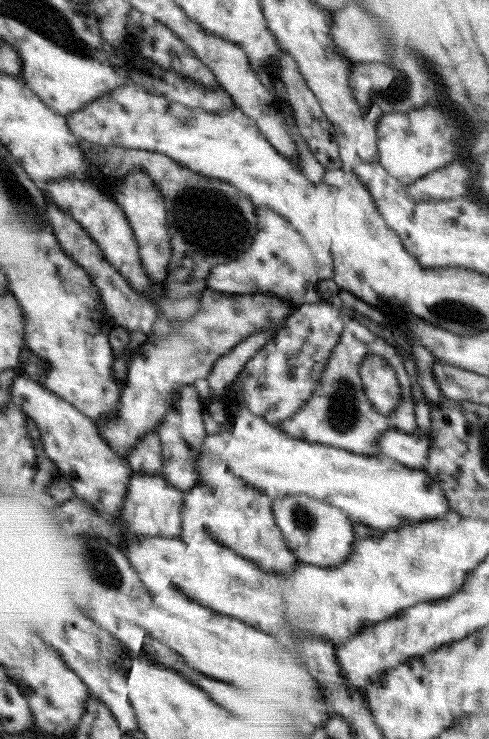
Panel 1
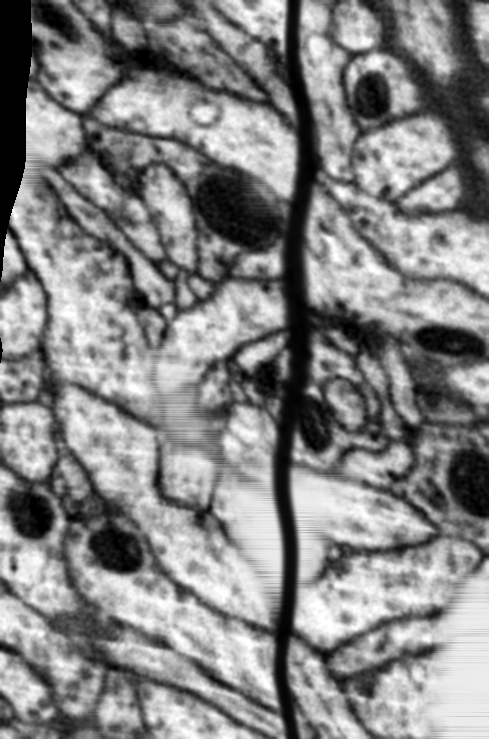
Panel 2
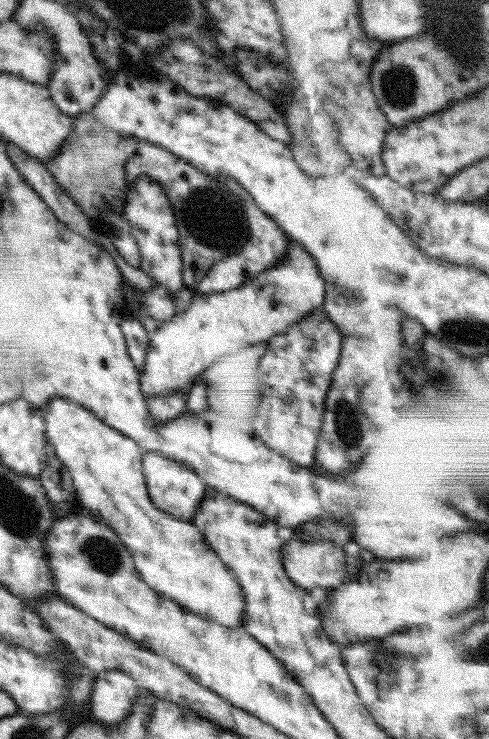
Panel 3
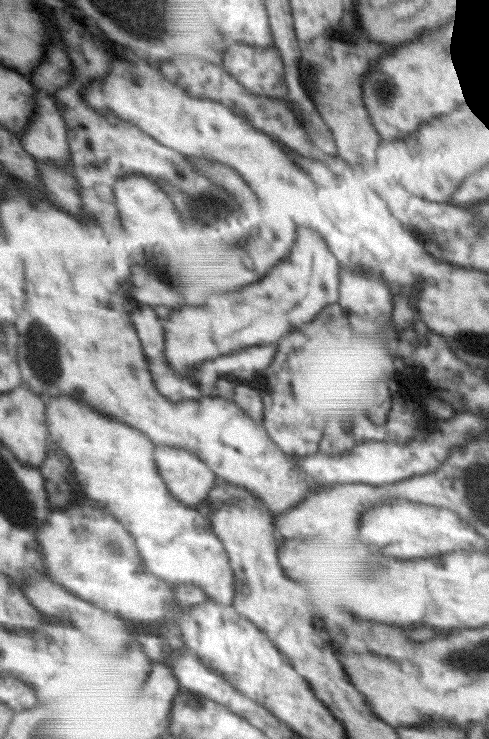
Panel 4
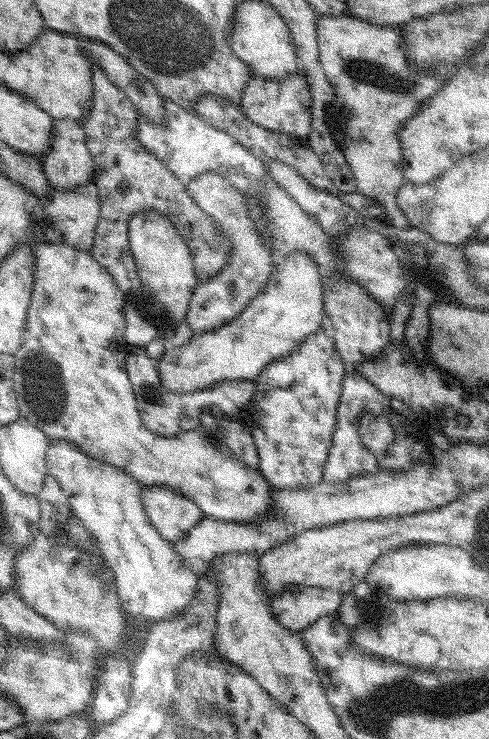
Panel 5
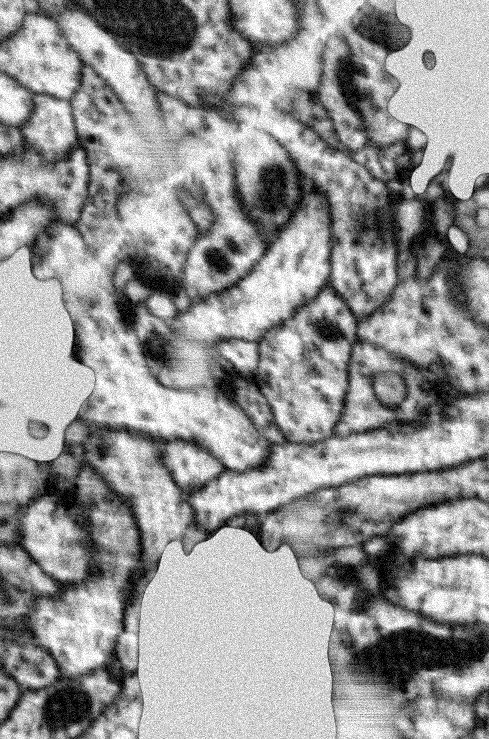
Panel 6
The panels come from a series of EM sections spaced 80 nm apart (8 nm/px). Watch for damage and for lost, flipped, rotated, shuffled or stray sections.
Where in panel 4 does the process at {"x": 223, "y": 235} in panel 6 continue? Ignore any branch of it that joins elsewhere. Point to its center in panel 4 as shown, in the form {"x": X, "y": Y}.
{"x": 278, "y": 231}

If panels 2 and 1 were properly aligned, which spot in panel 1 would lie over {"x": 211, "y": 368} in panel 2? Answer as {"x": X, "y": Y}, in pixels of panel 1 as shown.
{"x": 182, "y": 397}

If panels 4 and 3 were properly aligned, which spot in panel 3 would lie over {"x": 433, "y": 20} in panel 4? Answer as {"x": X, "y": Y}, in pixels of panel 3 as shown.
{"x": 457, "y": 8}

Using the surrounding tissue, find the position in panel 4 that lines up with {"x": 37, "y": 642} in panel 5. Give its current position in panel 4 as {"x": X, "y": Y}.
{"x": 57, "y": 614}

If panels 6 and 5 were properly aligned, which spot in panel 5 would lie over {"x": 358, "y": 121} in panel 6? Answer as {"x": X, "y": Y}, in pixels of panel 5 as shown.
{"x": 351, "y": 163}

